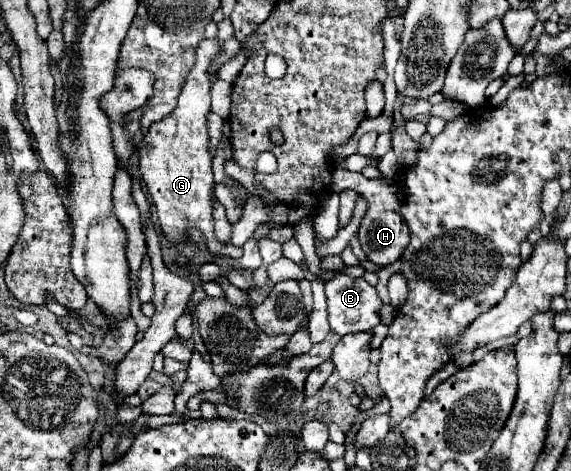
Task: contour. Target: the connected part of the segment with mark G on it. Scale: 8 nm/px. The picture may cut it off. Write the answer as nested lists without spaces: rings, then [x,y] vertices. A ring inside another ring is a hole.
[[[216,37],[200,41],[196,51],[196,65],[186,77],[176,109],[164,119],[152,123],[148,135],[144,137],[144,143],[140,147],[140,175],[156,207],[160,227],[170,241],[176,243],[184,237],[190,237],[186,223],[192,223],[204,233],[211,255],[240,258],[243,254],[241,247],[236,247],[231,242],[222,244],[216,241],[212,217],[214,173],[206,117],[210,113],[210,87],[216,81],[216,73],[210,71],[210,65],[220,55],[220,51],[222,43]]]

